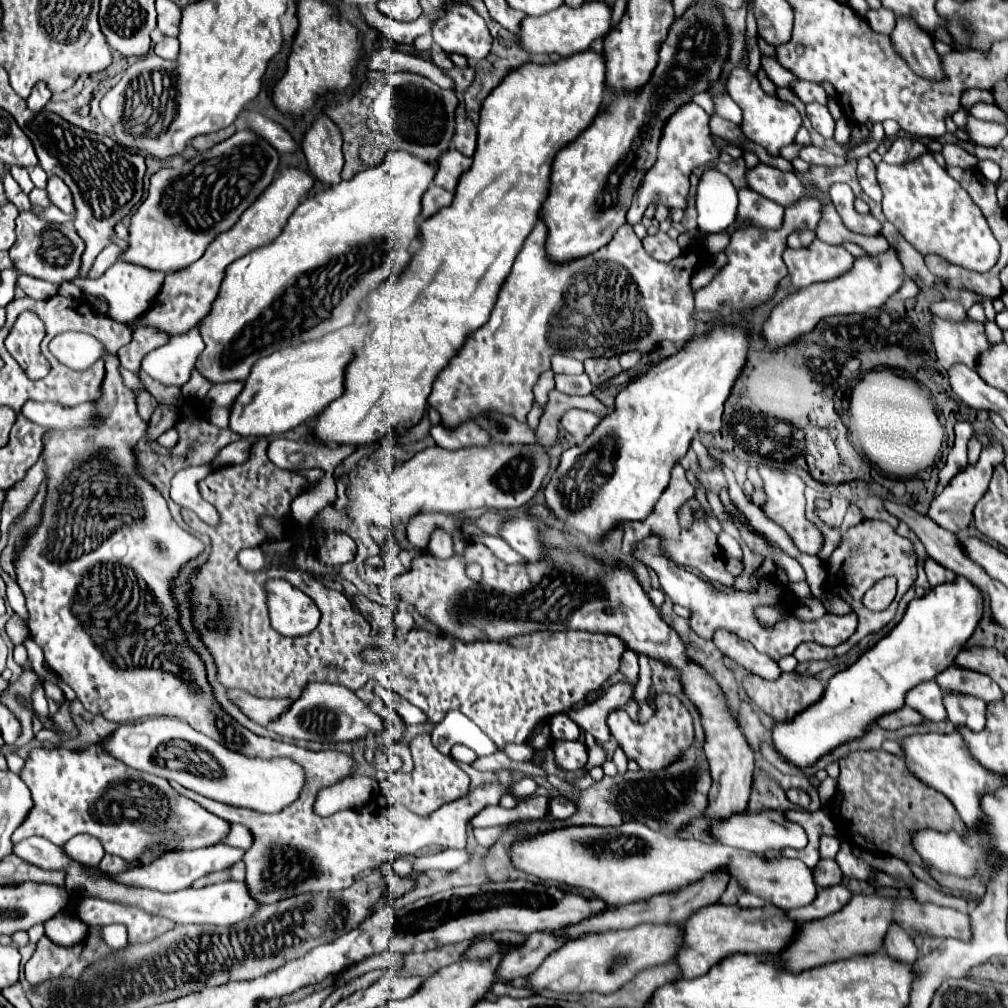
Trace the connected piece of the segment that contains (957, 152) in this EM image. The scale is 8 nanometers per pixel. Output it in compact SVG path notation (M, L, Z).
M945 143L943 145L943 159L949 165L957 165L957 167L975 167L979 163L979 159L971 153L967 153L965 149L961 149L955 143Z

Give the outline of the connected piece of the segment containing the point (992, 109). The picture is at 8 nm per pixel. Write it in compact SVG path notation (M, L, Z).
M977 103L975 107L971 107L971 115L983 121L995 121L995 123L1007 123L1007 115L1001 107L997 105L987 105L987 103Z

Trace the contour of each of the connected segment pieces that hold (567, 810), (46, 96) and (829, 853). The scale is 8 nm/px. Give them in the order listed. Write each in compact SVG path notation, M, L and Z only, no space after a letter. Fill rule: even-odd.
M555 797L551 801L551 817L553 819L567 819L575 813L575 803L565 797ZM561 815L561 817L559 817Z
M39 81L37 87L33 87L33 91L31 91L29 99L27 99L27 105L29 105L29 109L33 109L33 111L41 111L41 109L49 103L49 99L51 99L51 91L49 91L47 83Z
M823 835L823 837L821 837L819 853L821 853L821 857L825 857L825 859L829 859L829 857L835 859L839 847L841 847L841 837L829 837L829 835Z

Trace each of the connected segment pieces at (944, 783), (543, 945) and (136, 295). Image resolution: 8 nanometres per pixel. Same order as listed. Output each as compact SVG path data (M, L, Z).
M953 731L953 733L917 733L917 735L903 737L899 741L899 745L903 749L903 761L907 765L907 771L913 777L917 777L919 781L923 781L925 785L945 793L947 799L951 799L951 803L955 805L961 819L969 827L981 823L979 797L989 791L995 791L997 787L1007 783L1003 777L989 773L969 755L969 751L963 745L963 739L957 731Z
M537 931L527 937L527 941L521 947L511 949L503 961L497 967L497 977L499 979L515 979L515 977L525 977L529 971L537 969L545 955L549 951L555 951L555 947L561 947L565 939L553 939L551 931Z
M117 261L105 275L101 275L99 279L87 279L87 277L77 277L71 283L77 285L83 293L89 295L103 295L107 299L109 309L107 315L119 323L131 323L133 319L137 319L137 315L141 315L149 303L153 303L153 299L157 297L157 291L161 289L165 275L157 273L157 271L147 271L145 267L137 267L131 263L123 263Z

